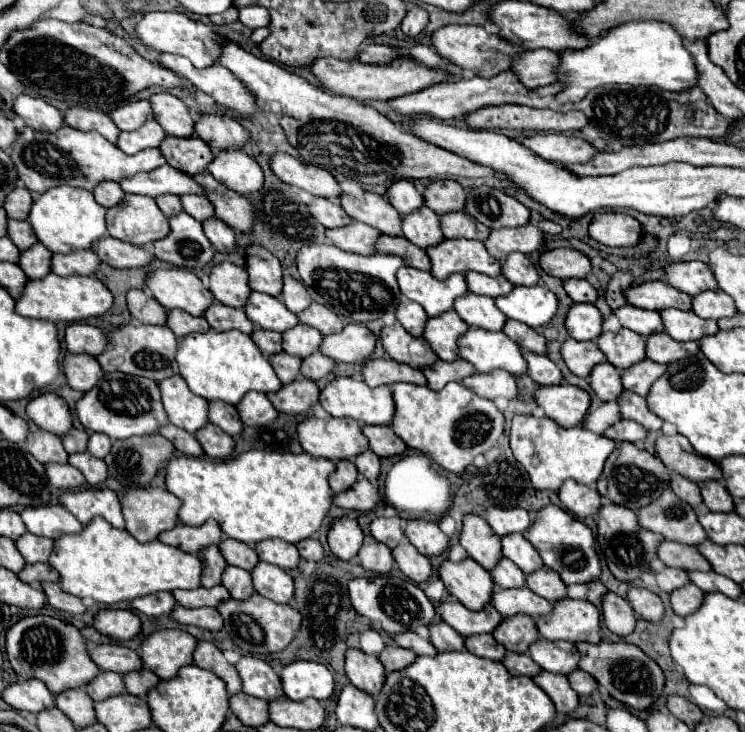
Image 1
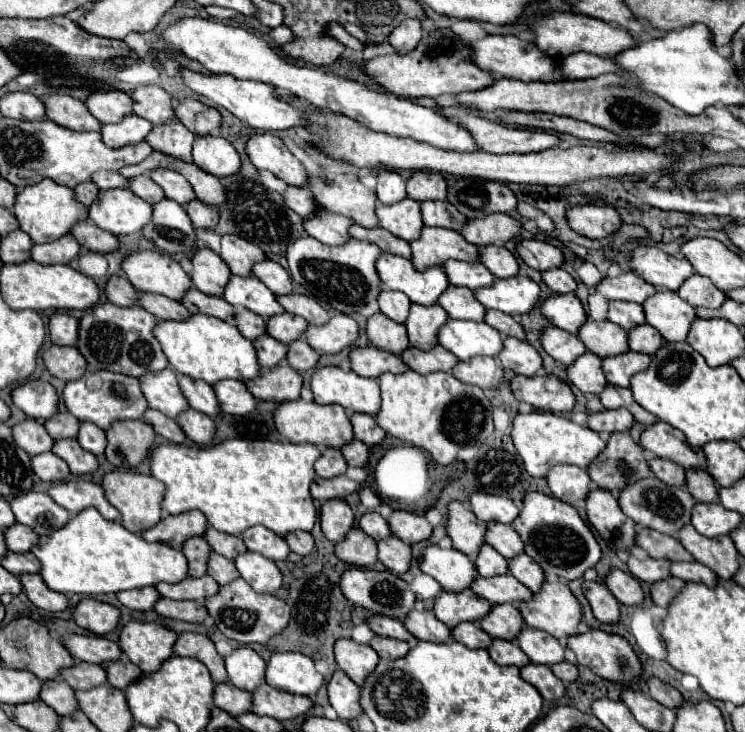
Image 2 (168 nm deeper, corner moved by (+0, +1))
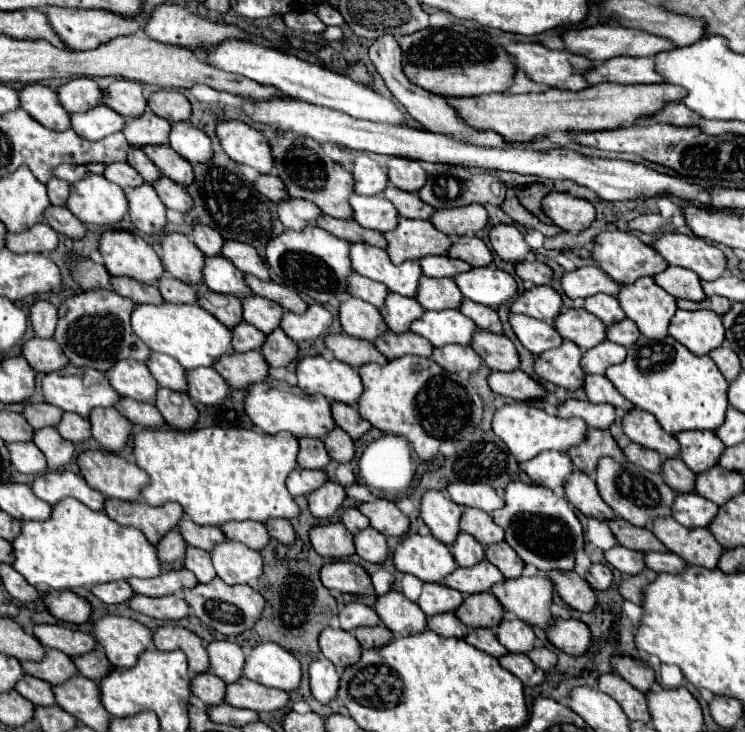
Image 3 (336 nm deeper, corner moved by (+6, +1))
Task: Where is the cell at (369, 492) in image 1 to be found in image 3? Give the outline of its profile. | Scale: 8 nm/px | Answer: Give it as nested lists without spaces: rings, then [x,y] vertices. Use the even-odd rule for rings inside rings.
[[[293,470],[287,478],[287,488],[293,496],[309,496],[313,490],[321,488],[327,482],[327,474],[323,470]]]

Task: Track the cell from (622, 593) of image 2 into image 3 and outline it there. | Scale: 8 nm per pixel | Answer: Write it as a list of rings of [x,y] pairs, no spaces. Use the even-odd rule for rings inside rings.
[[[593,564],[585,580],[593,590],[607,590],[613,586],[613,572],[605,564]]]

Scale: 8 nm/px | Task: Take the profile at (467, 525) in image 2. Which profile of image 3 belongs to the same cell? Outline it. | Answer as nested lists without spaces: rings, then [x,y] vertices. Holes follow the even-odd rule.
[[[427,492],[421,502],[421,518],[431,528],[435,538],[447,546],[453,546],[457,534],[461,532],[459,520],[463,508],[445,496],[445,492]]]

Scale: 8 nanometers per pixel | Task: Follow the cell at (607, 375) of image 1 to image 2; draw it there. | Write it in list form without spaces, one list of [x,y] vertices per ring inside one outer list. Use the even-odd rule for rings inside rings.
[[[585,352],[573,364],[569,364],[567,376],[569,382],[577,386],[583,394],[599,394],[603,386],[607,386],[607,380],[603,378],[601,370],[601,358],[591,352]]]

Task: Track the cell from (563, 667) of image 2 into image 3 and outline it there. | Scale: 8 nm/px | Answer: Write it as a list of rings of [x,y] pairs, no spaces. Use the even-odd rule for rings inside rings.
[[[535,648],[527,656],[535,662],[535,666],[539,666],[545,672],[551,672],[557,666],[557,656],[547,648]]]

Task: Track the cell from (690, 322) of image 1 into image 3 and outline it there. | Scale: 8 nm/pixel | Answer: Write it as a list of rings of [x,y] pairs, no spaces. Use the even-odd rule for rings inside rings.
[[[639,278],[637,282],[623,286],[617,300],[627,318],[639,326],[643,336],[651,340],[669,336],[669,322],[677,312],[677,302],[671,294],[665,294],[653,278]]]

